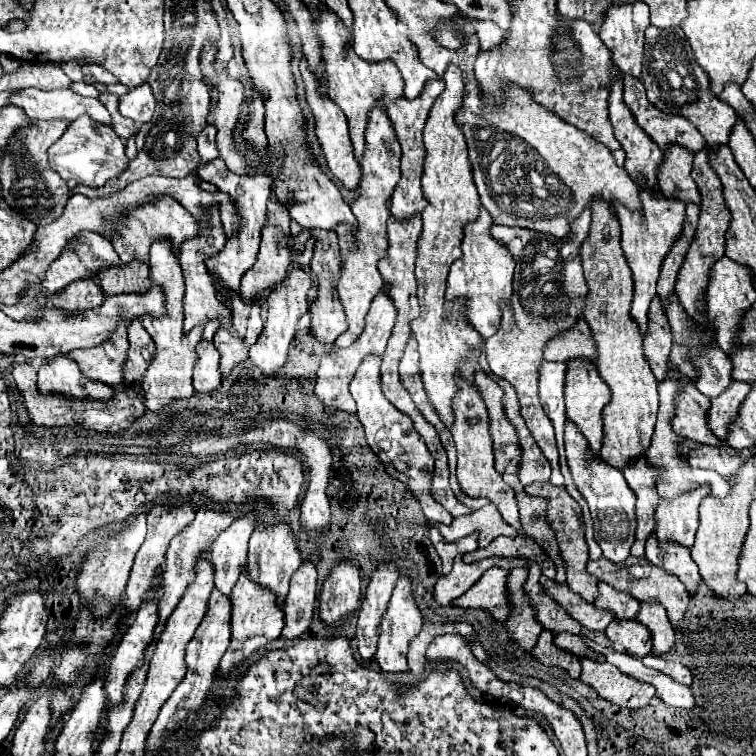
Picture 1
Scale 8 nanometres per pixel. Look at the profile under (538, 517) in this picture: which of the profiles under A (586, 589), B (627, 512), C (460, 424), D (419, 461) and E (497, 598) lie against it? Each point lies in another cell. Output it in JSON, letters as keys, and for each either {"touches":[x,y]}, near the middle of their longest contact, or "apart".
{"A":{"touches":[552,528]},"B":"apart","C":{"touches":[516,500]},"D":"apart","E":"apart"}

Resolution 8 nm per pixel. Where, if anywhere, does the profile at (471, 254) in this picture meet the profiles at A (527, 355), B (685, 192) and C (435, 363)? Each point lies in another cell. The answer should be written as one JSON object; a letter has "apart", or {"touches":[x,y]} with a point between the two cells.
{"A":{"touches":[512,278]},"B":"apart","C":{"touches":[448,274]}}

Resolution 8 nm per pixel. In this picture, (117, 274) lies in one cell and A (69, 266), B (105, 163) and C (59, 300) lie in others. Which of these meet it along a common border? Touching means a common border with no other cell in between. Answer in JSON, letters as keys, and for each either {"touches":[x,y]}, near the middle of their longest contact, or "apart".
{"A":{"touches":[107,267]},"B":"apart","C":{"touches":[102,288]}}

